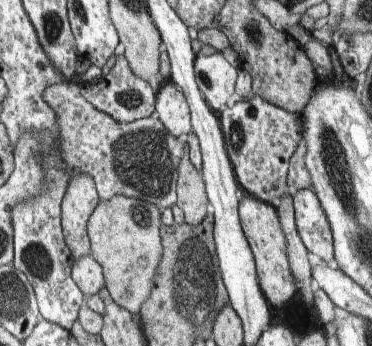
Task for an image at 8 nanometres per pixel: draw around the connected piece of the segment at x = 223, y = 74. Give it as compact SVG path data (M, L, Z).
M221 51L195 58L195 81L212 110L226 106L234 94L238 70L224 58Z

